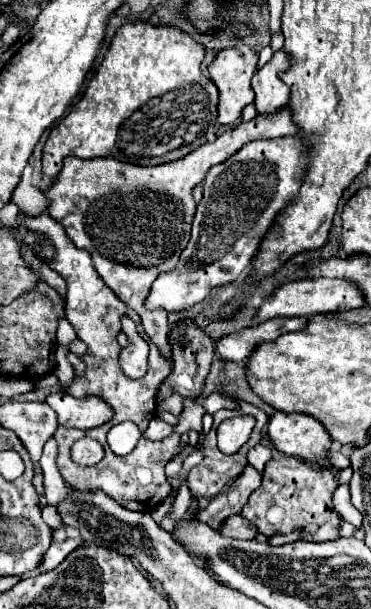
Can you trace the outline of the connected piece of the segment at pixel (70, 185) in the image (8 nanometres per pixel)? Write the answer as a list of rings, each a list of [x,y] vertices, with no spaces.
[[[286,104],[270,116],[258,114],[254,120],[226,130],[214,142],[206,142],[188,156],[160,166],[144,168],[114,158],[82,160],[68,156],[56,180],[44,190],[44,196],[48,198],[48,212],[66,228],[68,238],[78,248],[92,254],[92,262],[100,278],[122,302],[138,312],[146,334],[160,348],[160,352],[170,358],[170,322],[164,310],[148,310],[146,298],[152,282],[162,272],[178,266],[180,252],[190,240],[188,232],[196,210],[192,188],[204,180],[206,172],[214,164],[224,162],[244,144],[262,138],[292,136],[296,132],[300,134],[300,128],[292,120],[292,108]]]

